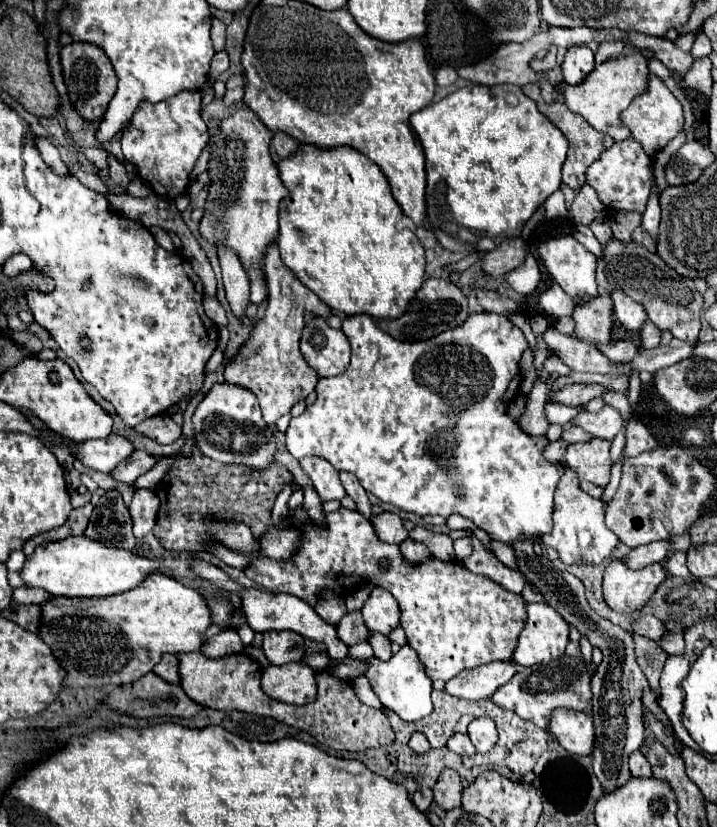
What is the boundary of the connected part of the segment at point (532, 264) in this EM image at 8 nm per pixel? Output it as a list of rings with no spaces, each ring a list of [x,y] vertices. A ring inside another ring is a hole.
[[[528,254],[522,266],[518,266],[510,274],[506,274],[506,282],[514,288],[514,292],[518,292],[522,296],[532,294],[540,282],[540,268],[538,268],[536,258],[532,254]]]

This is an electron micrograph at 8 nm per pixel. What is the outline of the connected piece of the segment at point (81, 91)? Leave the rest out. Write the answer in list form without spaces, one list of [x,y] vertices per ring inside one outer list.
[[[72,42],[60,50],[60,64],[62,64],[64,84],[68,88],[68,96],[70,96],[70,102],[74,104],[74,110],[84,120],[102,118],[102,114],[108,108],[108,102],[112,100],[112,96],[116,92],[116,82],[118,82],[114,68],[112,68],[110,60],[106,58],[106,54],[92,44]]]

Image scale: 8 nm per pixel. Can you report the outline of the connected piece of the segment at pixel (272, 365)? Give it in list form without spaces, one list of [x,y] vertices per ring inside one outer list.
[[[276,244],[266,250],[264,264],[268,282],[266,316],[254,326],[252,336],[250,340],[246,340],[240,354],[228,360],[224,368],[224,380],[252,390],[258,398],[264,420],[268,424],[274,424],[280,416],[288,414],[296,402],[304,400],[310,392],[314,392],[318,384],[318,372],[306,364],[300,354],[298,342],[304,326],[304,314],[318,312],[318,308],[324,308],[324,312],[328,312],[330,316],[330,308],[282,264]]]

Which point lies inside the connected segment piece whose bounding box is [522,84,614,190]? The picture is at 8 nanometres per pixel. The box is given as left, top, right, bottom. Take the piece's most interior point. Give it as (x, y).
(585, 144)

